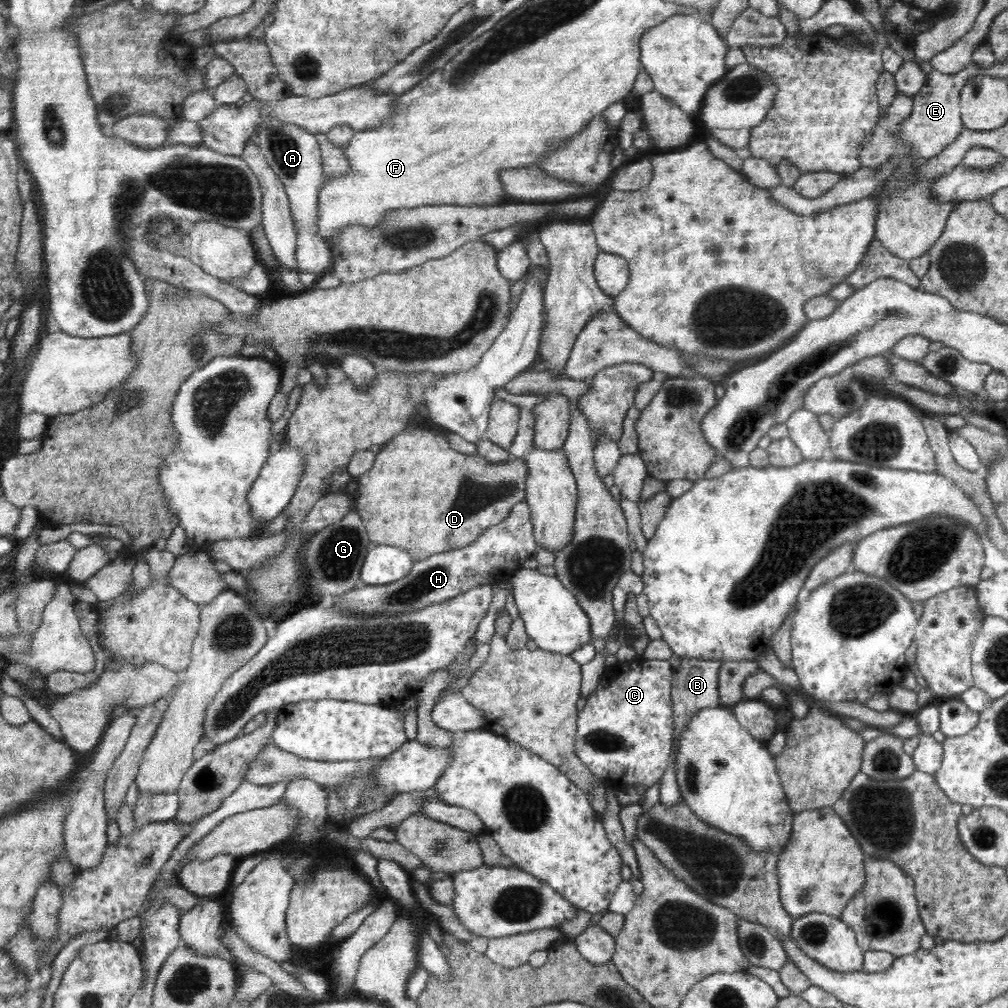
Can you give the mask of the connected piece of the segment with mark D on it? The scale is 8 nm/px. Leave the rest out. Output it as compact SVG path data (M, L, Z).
M408 426L381 446L372 468L359 476L354 509L359 513L372 545L400 547L416 562L466 546L480 537L484 530L500 525L516 503L525 501L527 477L528 466L524 458L488 463L478 454L464 455L454 450L442 434Z

